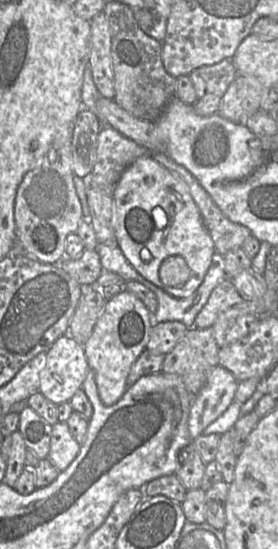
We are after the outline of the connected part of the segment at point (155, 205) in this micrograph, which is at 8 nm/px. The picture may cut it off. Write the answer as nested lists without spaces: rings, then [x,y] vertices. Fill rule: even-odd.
[[[145,155],[124,170],[112,197],[116,244],[128,262],[145,279],[176,298],[187,298],[195,293],[220,255],[204,226],[187,183],[151,155]],[[163,211],[167,213],[168,221],[161,216]],[[170,256],[183,257],[191,270],[190,279],[182,286],[165,285],[159,277],[161,263]]]

